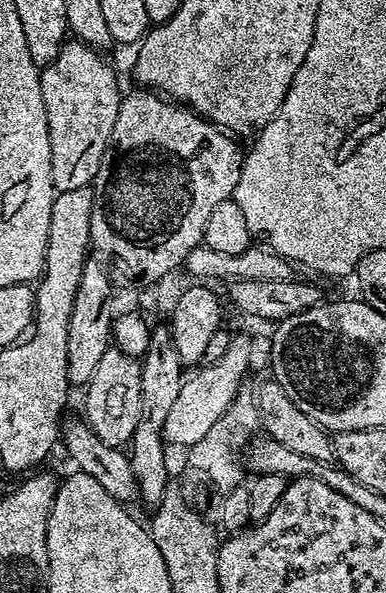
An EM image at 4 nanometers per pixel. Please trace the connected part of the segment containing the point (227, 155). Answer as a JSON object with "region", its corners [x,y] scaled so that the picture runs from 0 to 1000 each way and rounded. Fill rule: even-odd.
{"region":[[[394,150],[350,152],[337,155],[334,160],[329,155],[313,165],[306,194],[295,197],[295,218],[285,224],[285,238],[264,258],[264,272],[254,278],[254,292],[233,310],[238,331],[244,332],[244,352],[233,359],[233,423],[303,472],[308,472],[306,469],[355,470],[355,479],[376,481],[407,477],[415,469],[430,465],[430,460],[474,452],[477,437],[484,430],[503,418],[526,411],[534,371],[544,366],[547,356],[560,347],[575,346],[575,339],[604,334],[611,327],[611,314],[622,297],[622,282],[632,275],[632,261],[627,260],[627,248],[622,255],[619,245],[601,236],[609,233],[593,223],[510,194],[495,180],[479,180],[453,170],[438,170]]]}

